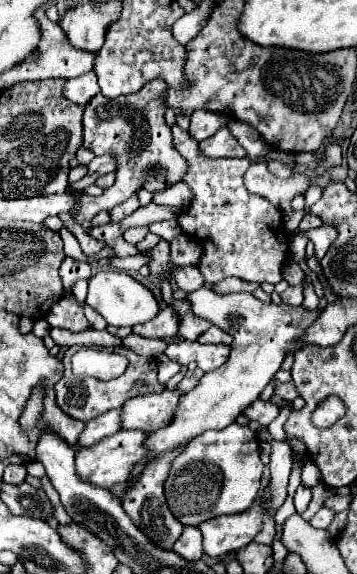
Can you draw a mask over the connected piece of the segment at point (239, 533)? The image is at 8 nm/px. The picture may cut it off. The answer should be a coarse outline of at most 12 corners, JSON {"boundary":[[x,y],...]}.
{"boundary":[[259,502],[237,516],[201,524],[211,558],[235,552],[261,532]]}

